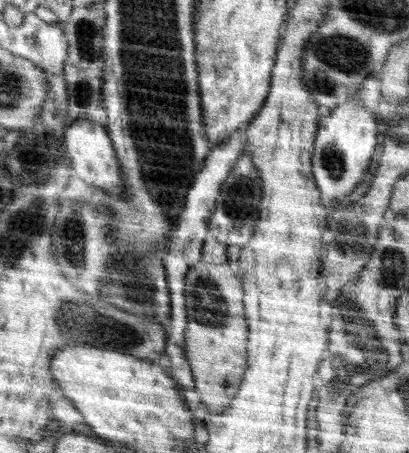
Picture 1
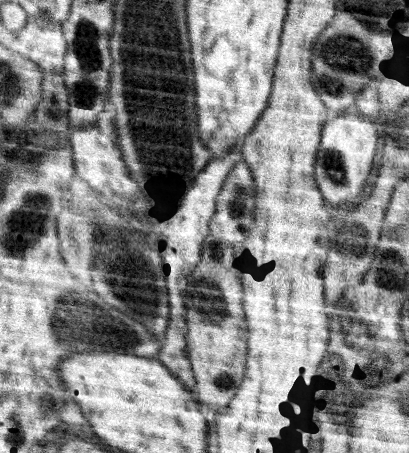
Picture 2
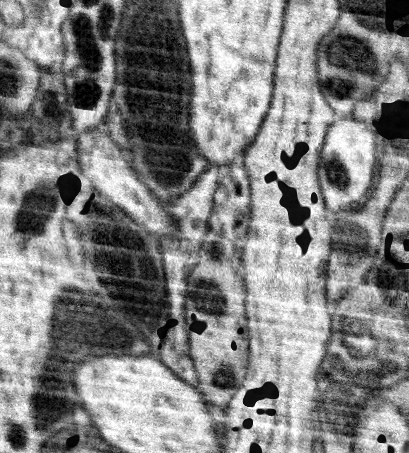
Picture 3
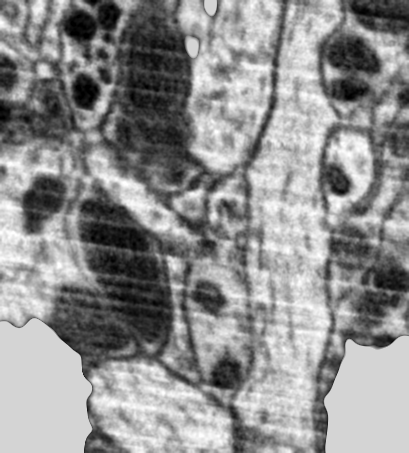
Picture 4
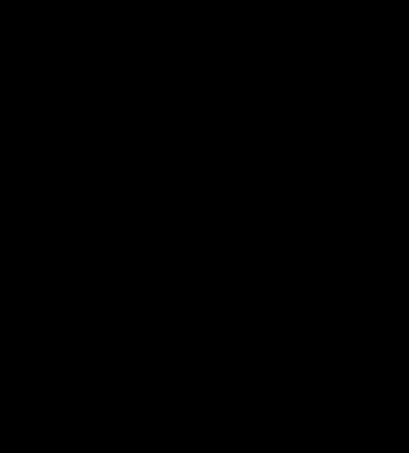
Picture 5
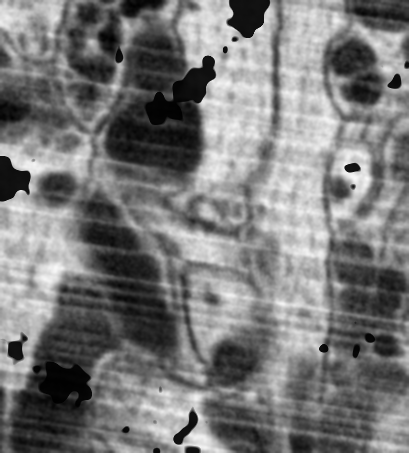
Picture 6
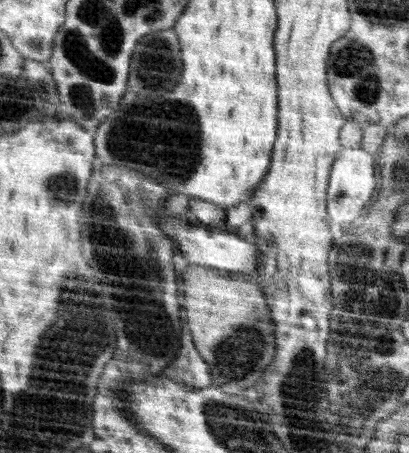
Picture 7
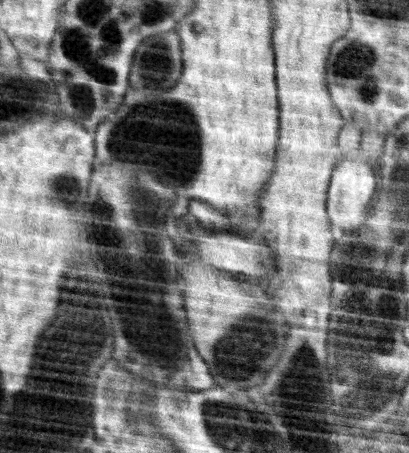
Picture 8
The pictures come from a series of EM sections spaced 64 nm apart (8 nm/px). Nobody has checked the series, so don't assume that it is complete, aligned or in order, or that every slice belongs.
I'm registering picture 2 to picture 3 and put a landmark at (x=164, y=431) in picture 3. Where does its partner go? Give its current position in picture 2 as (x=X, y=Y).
(x=164, y=431)

